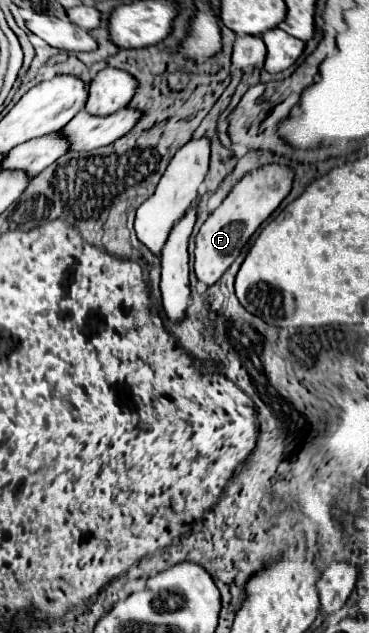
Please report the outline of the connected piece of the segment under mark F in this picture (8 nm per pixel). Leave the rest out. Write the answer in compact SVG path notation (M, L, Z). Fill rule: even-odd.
M271 164L249 172L239 184L233 186L229 196L221 202L221 206L213 210L213 214L205 220L205 224L195 236L195 276L199 282L213 286L223 276L223 272L241 254L241 248L261 226L261 222L267 220L271 212L281 204L281 200L289 194L291 184L291 170L279 164Z

